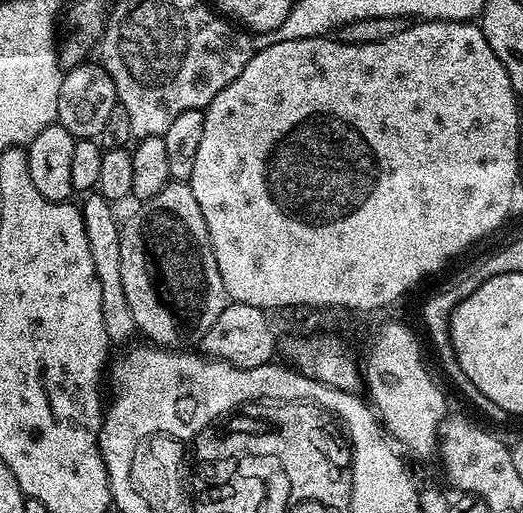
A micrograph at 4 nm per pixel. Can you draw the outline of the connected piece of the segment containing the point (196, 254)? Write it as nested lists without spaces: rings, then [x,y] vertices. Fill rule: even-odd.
[[[170,181],[168,186],[159,192],[159,196],[151,196],[151,200],[140,203],[138,210],[129,218],[129,223],[121,226],[121,243],[119,244],[119,260],[123,275],[123,292],[127,296],[127,304],[131,307],[131,316],[135,316],[138,331],[146,334],[148,341],[158,348],[188,351],[200,347],[208,329],[219,319],[227,303],[227,295],[223,288],[223,276],[219,276],[219,264],[215,264],[215,252],[211,248],[211,236],[207,232],[207,220],[203,220],[203,212],[199,212],[199,203],[195,201],[195,192],[191,192],[188,182]]]

